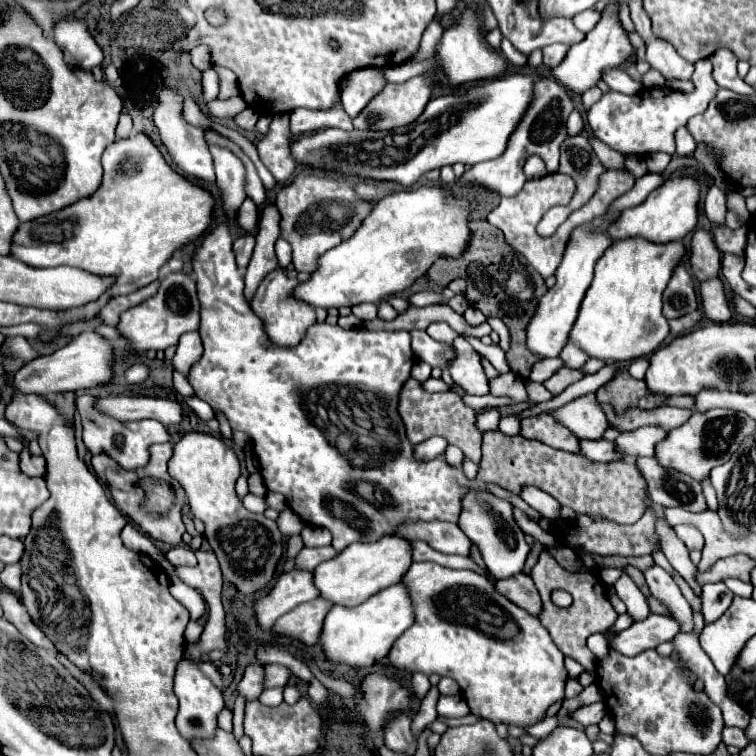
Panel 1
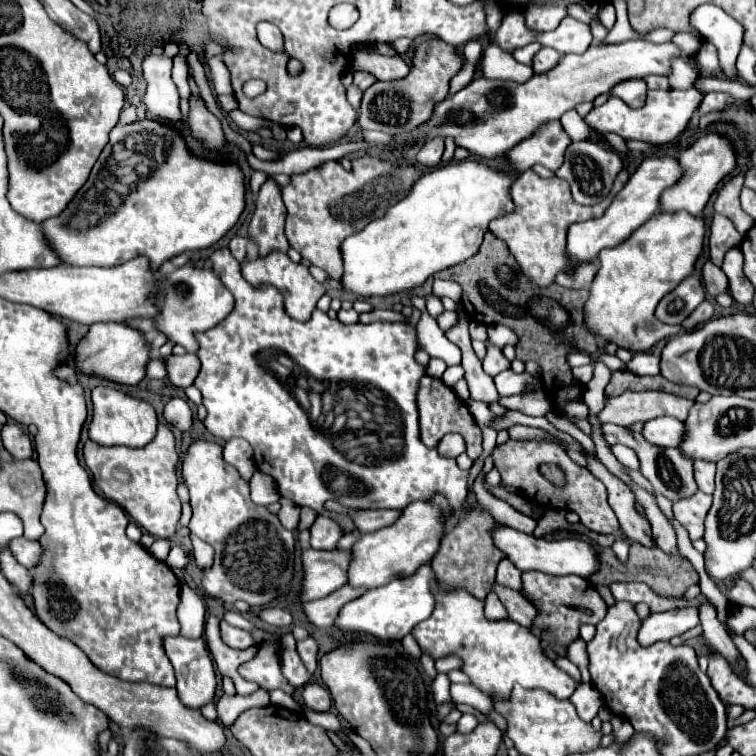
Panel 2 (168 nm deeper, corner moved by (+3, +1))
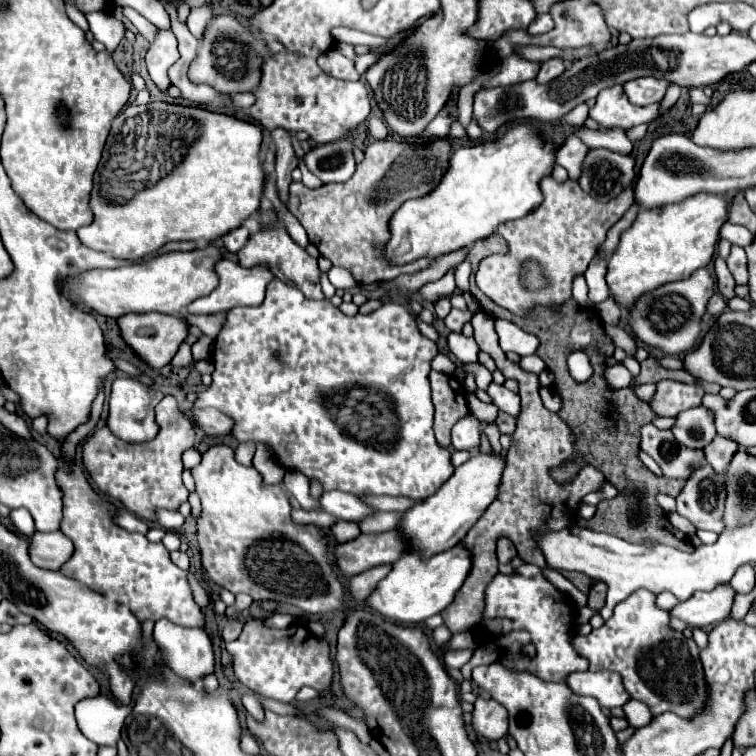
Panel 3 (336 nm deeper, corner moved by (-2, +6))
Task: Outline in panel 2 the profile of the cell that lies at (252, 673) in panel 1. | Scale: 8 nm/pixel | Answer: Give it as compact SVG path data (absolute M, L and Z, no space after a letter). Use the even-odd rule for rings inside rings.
M273 645L261 647L251 661L247 661L247 663L243 663L239 667L239 673L241 673L243 679L257 683L265 691L271 691L271 689L283 689L287 693L295 691L287 683L287 679L281 675L279 659L277 659L277 649Z

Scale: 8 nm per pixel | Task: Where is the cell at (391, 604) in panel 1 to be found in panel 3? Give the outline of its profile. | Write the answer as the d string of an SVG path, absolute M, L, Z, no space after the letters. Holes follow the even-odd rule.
M458 542L458 546L452 546L430 558L422 558L416 552L406 554L394 564L392 572L380 582L378 590L370 594L368 608L396 624L408 624L408 626L420 624L426 618L440 614L446 606L452 604L456 592L462 588L470 570L472 570L472 556L470 550L464 546L464 542Z

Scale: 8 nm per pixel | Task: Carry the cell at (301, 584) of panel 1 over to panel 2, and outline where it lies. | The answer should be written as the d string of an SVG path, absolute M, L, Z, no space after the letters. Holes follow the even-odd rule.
M307 549L303 553L303 587L299 595L299 603L307 603L313 599L327 597L347 583L347 563L351 551L315 551Z

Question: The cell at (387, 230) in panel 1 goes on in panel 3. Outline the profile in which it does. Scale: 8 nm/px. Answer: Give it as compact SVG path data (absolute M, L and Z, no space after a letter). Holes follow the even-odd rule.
M514 122L508 126L506 134L498 136L492 142L480 142L474 146L458 148L450 158L450 170L446 172L446 178L442 178L438 190L434 190L434 194L426 198L404 202L398 208L398 214L394 214L394 218L390 220L392 238L386 244L386 258L394 264L406 264L422 256L436 258L490 236L496 230L496 226L506 220L524 218L542 202L544 196L540 190L540 180L552 174L554 164L556 164L554 142L544 138L532 124Z

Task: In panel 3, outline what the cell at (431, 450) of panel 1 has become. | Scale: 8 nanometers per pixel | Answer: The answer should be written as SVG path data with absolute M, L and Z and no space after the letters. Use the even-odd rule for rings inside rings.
M466 414L452 428L452 448L454 450L476 450L480 446L482 422L474 414Z

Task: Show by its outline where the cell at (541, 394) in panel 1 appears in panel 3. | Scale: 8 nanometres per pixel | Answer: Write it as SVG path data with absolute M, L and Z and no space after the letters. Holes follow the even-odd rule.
M662 380L656 384L652 410L658 416L678 416L682 410L702 404L704 390L698 384Z

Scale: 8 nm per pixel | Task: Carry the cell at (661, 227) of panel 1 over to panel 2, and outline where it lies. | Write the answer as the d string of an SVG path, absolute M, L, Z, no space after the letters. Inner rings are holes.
M703 135L679 155L679 165L681 165L681 179L677 179L675 185L663 191L659 199L659 211L661 213L687 211L691 215L699 215L707 205L717 183L735 167L735 155L731 145L719 135Z

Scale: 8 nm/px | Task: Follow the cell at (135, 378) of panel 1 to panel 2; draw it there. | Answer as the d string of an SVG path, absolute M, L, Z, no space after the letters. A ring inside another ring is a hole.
M159 359L147 361L147 365L145 365L145 377L147 379L163 379L165 375L167 375L167 371L165 371L163 361L159 361Z

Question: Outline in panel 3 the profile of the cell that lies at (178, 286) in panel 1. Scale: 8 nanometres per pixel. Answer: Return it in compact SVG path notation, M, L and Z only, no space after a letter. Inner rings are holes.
M232 260L218 262L220 284L212 290L212 294L194 300L188 306L190 314L214 314L232 308L220 306L258 306L264 300L264 292L268 282L274 278L268 266L252 266L242 268Z

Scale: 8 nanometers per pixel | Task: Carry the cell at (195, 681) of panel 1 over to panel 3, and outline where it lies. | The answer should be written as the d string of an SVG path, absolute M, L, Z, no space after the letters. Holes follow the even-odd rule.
M162 618L154 624L154 638L168 666L178 676L198 682L202 676L214 672L212 644L202 628L184 628Z

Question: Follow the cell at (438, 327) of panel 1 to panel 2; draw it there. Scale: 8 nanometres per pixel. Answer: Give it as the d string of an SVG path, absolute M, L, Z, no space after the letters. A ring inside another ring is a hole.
M433 293L427 295L427 311L429 311L429 315L431 315L433 319L437 319L437 317L445 311L443 305L441 305L441 301L439 301L439 297L435 297Z

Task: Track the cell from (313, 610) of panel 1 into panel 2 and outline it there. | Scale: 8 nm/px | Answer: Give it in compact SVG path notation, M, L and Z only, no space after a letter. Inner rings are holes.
M343 585L341 589L337 589L333 595L327 595L323 599L317 599L317 601L309 601L309 603L303 603L303 613L307 615L309 623L317 629L329 629L339 613L339 609L351 601L351 599L357 599L359 595L363 595L365 591L361 589L353 589L349 585Z

